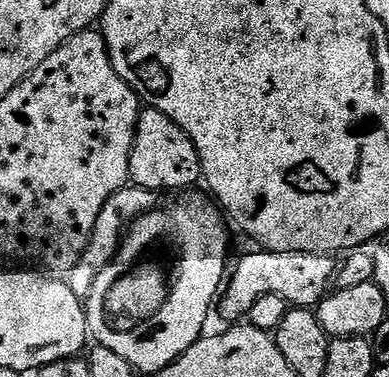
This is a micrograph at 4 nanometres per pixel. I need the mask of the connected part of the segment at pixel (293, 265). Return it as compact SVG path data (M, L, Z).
M255 249L252 255L247 255L239 264L234 264L231 279L237 286L243 287L243 295L239 291L224 290L221 303L227 307L240 307L243 313L250 313L253 305L266 295L285 297L289 305L318 308L319 302L332 290L333 280L337 275L337 263L327 253L314 251L265 251Z

